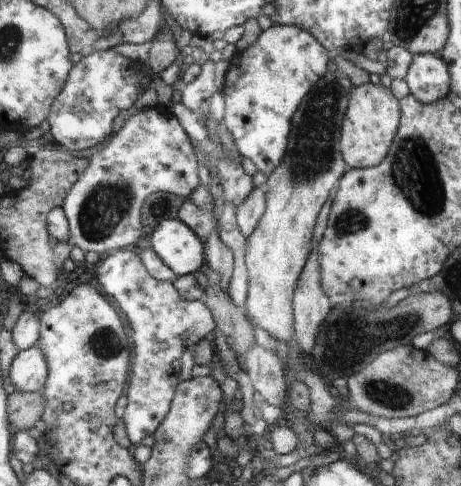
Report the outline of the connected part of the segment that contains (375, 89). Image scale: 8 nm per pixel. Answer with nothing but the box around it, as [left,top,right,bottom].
[341,82,403,167]

